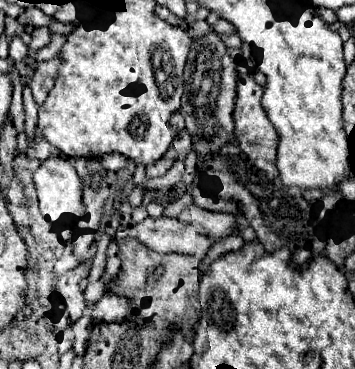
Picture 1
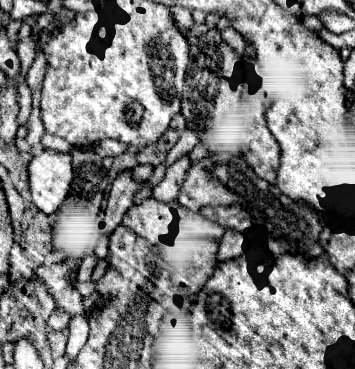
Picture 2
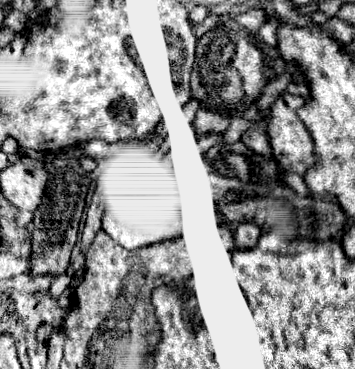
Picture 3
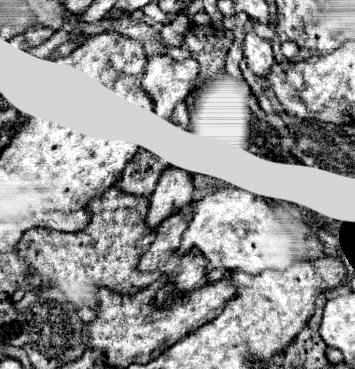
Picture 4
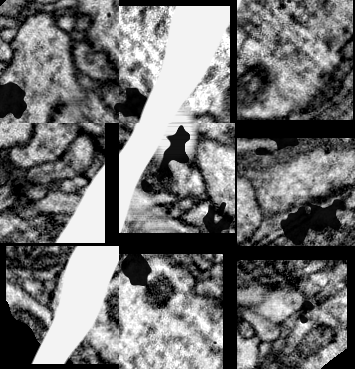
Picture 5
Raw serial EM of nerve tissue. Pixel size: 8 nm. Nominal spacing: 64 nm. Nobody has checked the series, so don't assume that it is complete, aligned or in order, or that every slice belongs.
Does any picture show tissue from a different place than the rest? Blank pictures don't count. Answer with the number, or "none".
4

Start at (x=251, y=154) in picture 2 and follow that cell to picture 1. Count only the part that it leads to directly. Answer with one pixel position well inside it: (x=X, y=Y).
(x=257, y=138)

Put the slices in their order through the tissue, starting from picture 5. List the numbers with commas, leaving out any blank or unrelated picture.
5, 3, 2, 1

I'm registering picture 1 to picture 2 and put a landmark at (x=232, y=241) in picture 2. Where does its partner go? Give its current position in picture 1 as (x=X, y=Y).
(x=230, y=231)

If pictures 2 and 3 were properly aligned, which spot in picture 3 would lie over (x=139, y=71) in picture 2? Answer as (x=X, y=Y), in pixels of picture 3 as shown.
(x=128, y=74)

